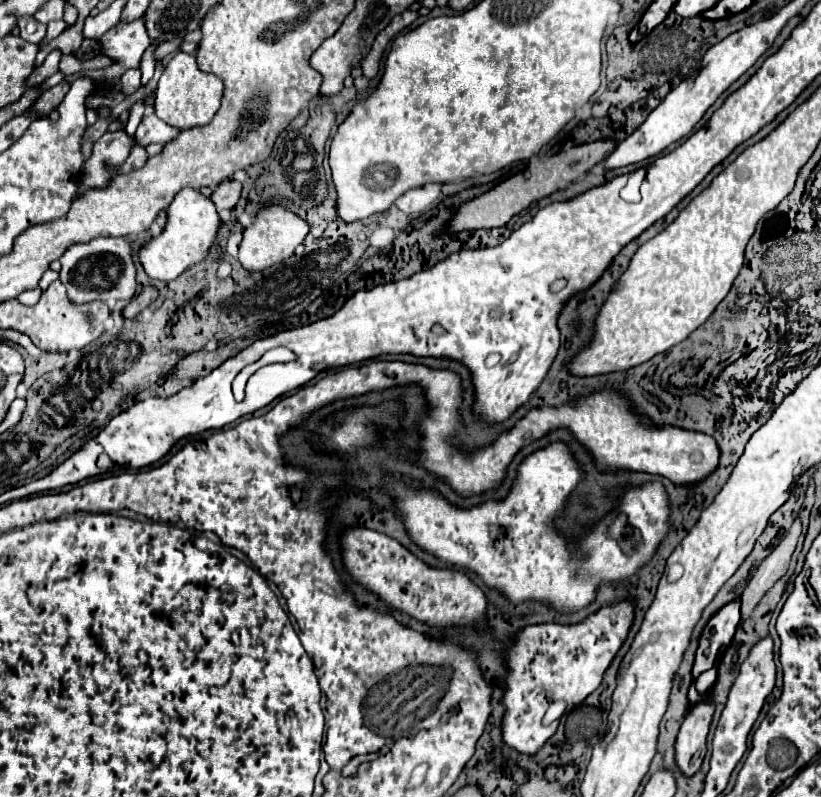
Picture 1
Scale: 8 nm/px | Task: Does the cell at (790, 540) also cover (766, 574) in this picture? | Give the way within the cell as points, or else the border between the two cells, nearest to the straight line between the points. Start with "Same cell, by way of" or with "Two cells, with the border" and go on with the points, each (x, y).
Same cell, by way of (778, 557)

